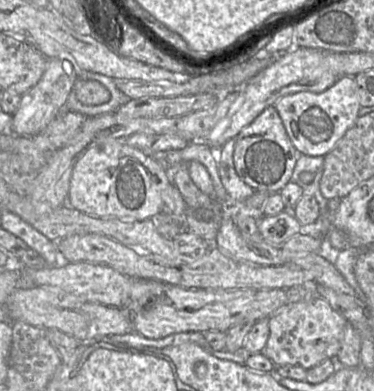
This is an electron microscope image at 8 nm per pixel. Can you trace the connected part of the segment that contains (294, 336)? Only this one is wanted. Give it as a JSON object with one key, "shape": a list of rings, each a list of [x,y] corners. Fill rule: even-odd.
{"shape":[[[314,294],[308,299],[284,306],[269,318],[269,337],[260,352],[268,357],[275,367],[292,365],[308,370],[325,360],[336,358],[341,347],[344,330],[348,324],[347,320],[333,310],[324,298]]]}

